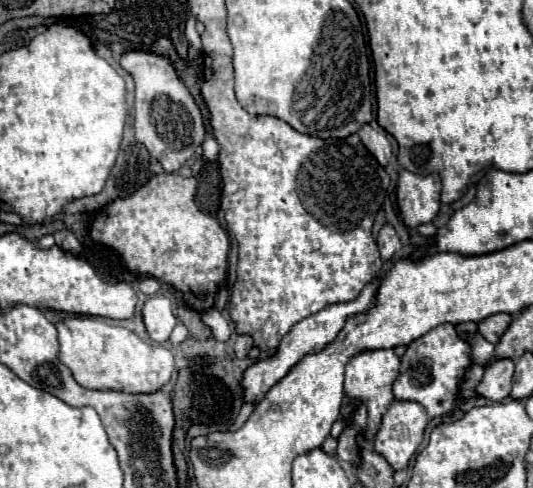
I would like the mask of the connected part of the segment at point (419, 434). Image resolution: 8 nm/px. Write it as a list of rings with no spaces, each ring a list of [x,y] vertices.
[[[395,399],[375,435],[375,451],[383,455],[395,471],[405,469],[421,445],[428,423],[427,411],[421,403]]]

